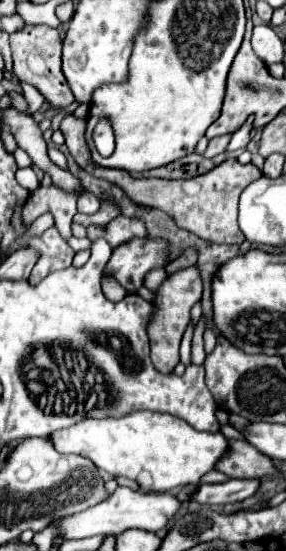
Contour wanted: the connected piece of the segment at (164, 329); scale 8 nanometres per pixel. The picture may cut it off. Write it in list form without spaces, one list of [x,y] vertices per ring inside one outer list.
[[[195,265],[169,275],[165,279],[165,283],[157,289],[157,299],[155,299],[157,311],[149,325],[149,339],[151,339],[151,361],[163,373],[173,371],[175,365],[179,363],[179,343],[181,343],[183,331],[191,319],[189,311],[191,311],[193,303],[201,299],[201,291],[203,291],[201,271]]]

